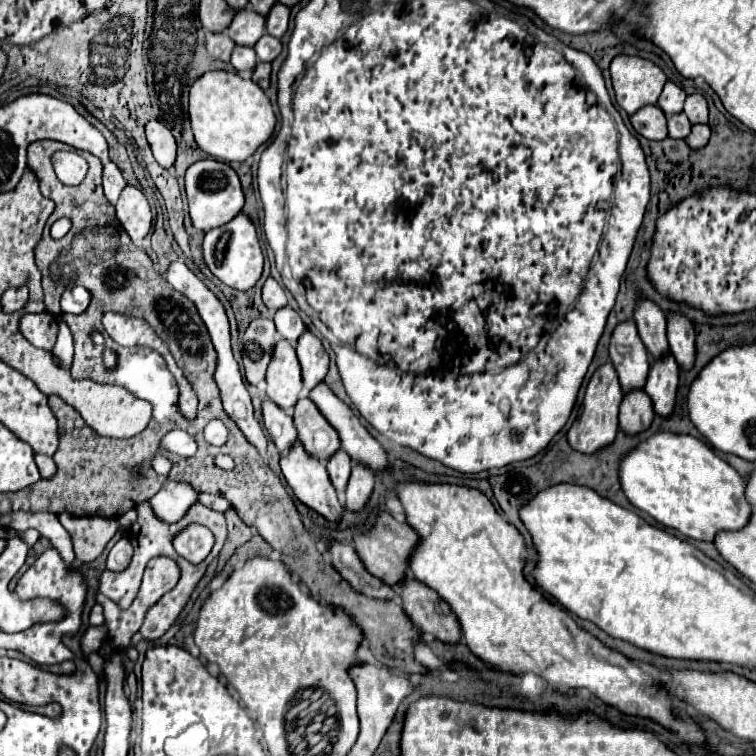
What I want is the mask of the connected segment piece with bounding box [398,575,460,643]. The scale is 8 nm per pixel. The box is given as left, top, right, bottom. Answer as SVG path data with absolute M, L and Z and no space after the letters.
M408 575L400 581L398 587L404 613L408 613L408 619L416 629L430 633L446 643L460 639L460 625L452 615L448 603L444 603L436 591Z

